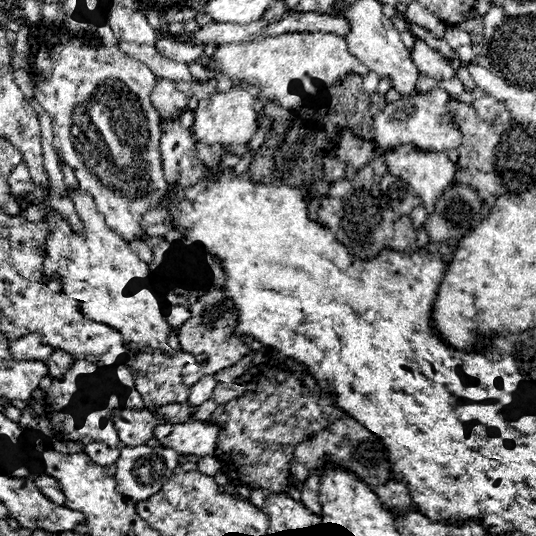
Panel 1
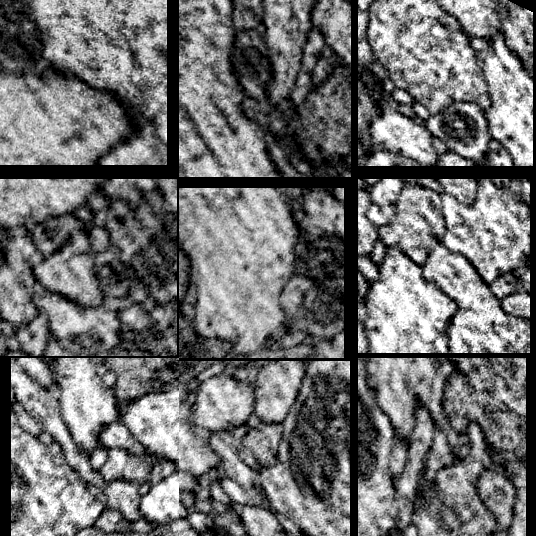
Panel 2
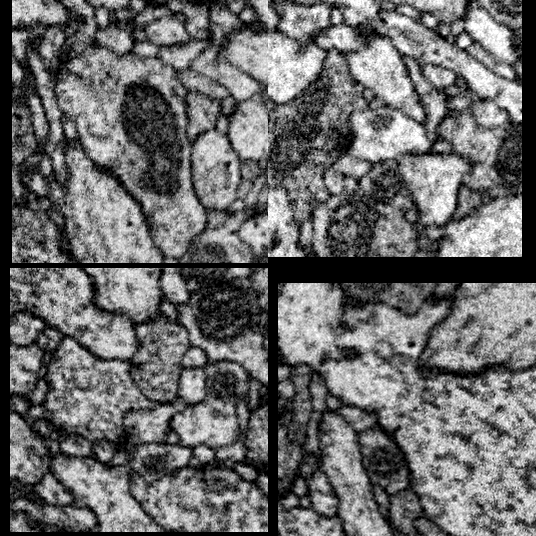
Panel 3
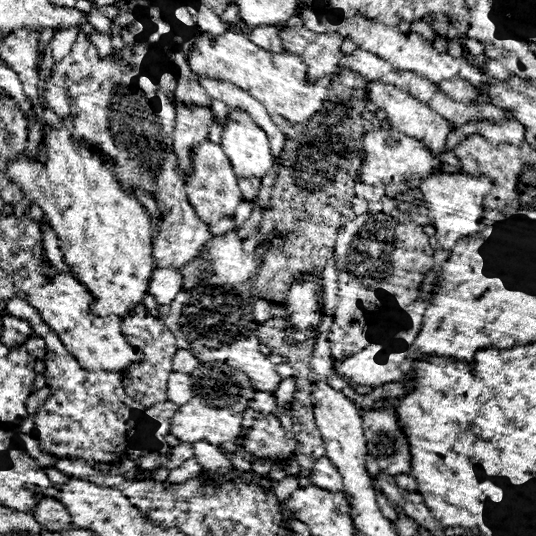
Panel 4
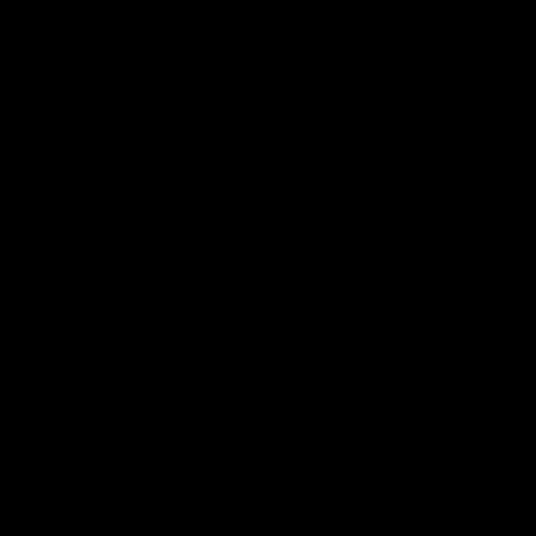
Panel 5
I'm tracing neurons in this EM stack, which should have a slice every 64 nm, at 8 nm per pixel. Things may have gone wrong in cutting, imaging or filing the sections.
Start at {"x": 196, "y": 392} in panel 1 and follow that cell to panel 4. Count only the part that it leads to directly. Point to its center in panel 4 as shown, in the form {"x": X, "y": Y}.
{"x": 180, "y": 386}

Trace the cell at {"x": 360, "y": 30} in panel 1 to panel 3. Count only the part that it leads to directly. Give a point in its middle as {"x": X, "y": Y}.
{"x": 379, "y": 67}

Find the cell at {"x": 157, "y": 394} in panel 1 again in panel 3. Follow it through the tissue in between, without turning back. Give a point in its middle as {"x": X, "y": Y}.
{"x": 156, "y": 368}

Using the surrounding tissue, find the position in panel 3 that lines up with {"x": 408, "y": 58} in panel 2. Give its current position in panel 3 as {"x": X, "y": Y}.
{"x": 226, "y": 502}

